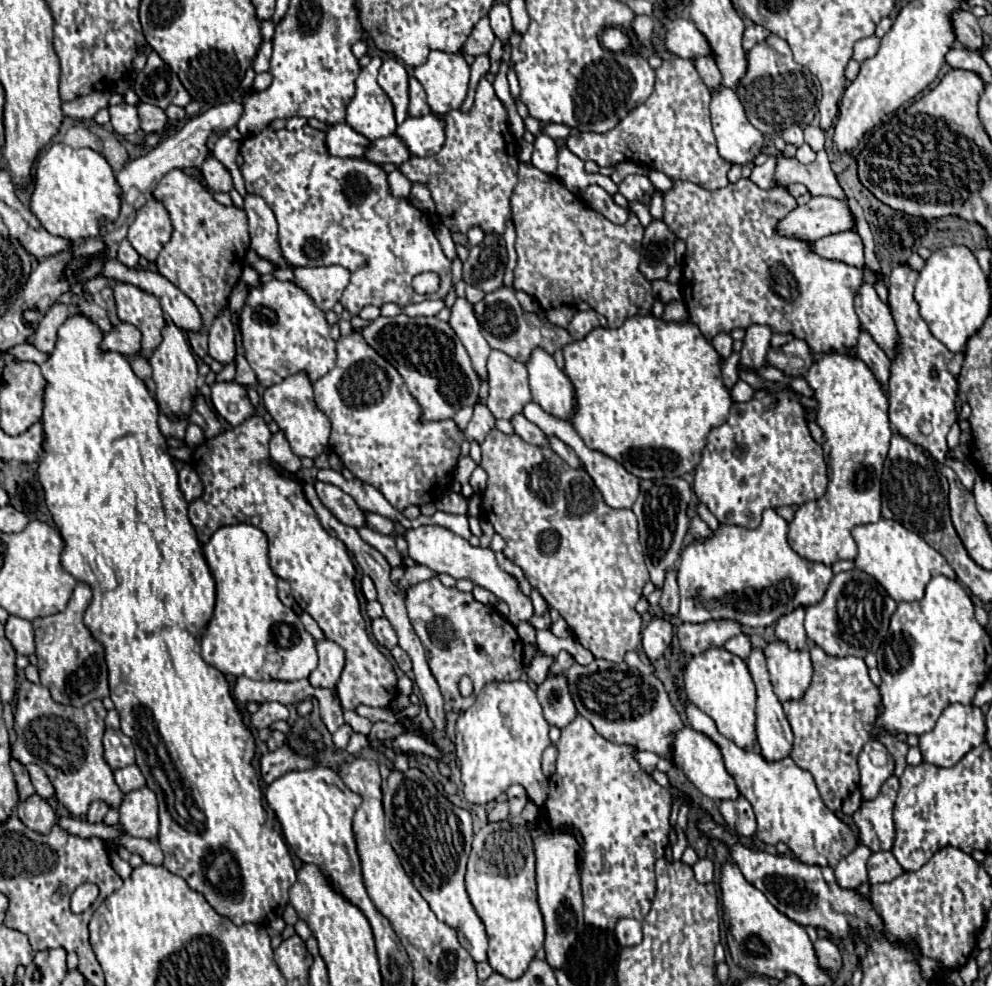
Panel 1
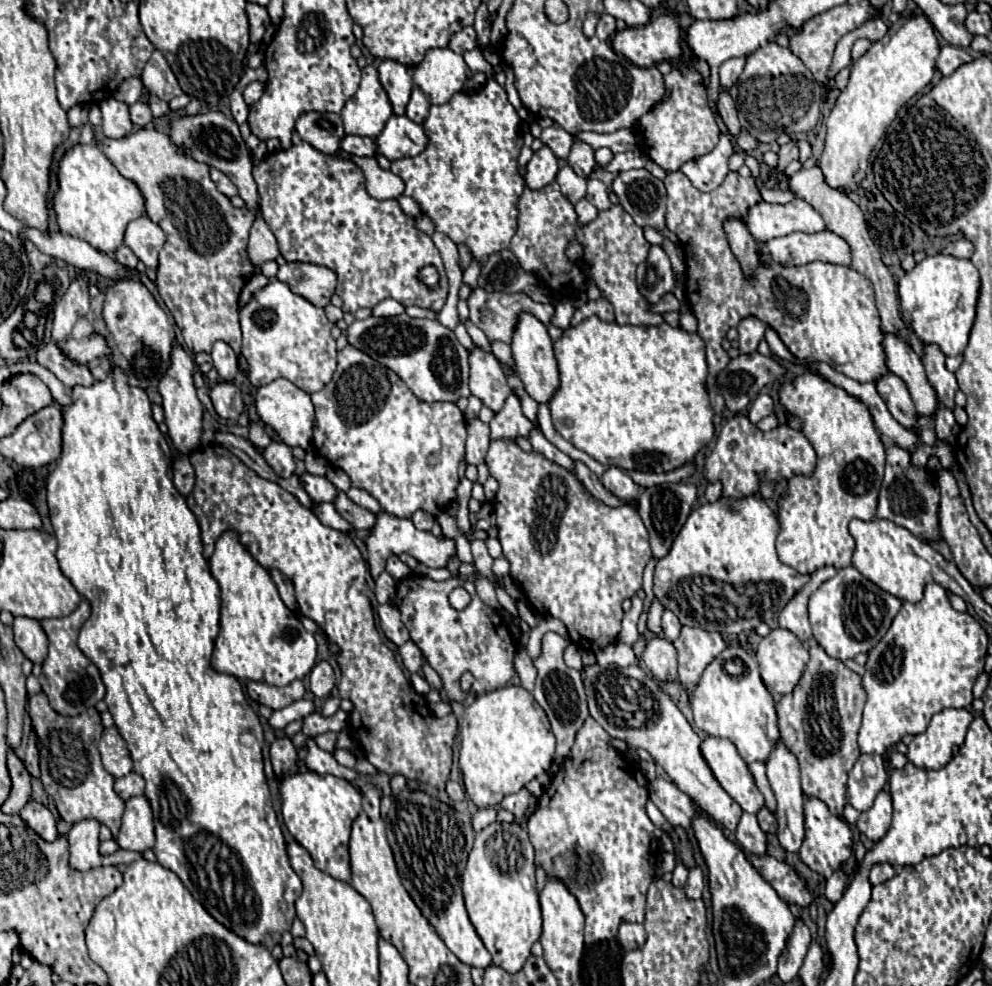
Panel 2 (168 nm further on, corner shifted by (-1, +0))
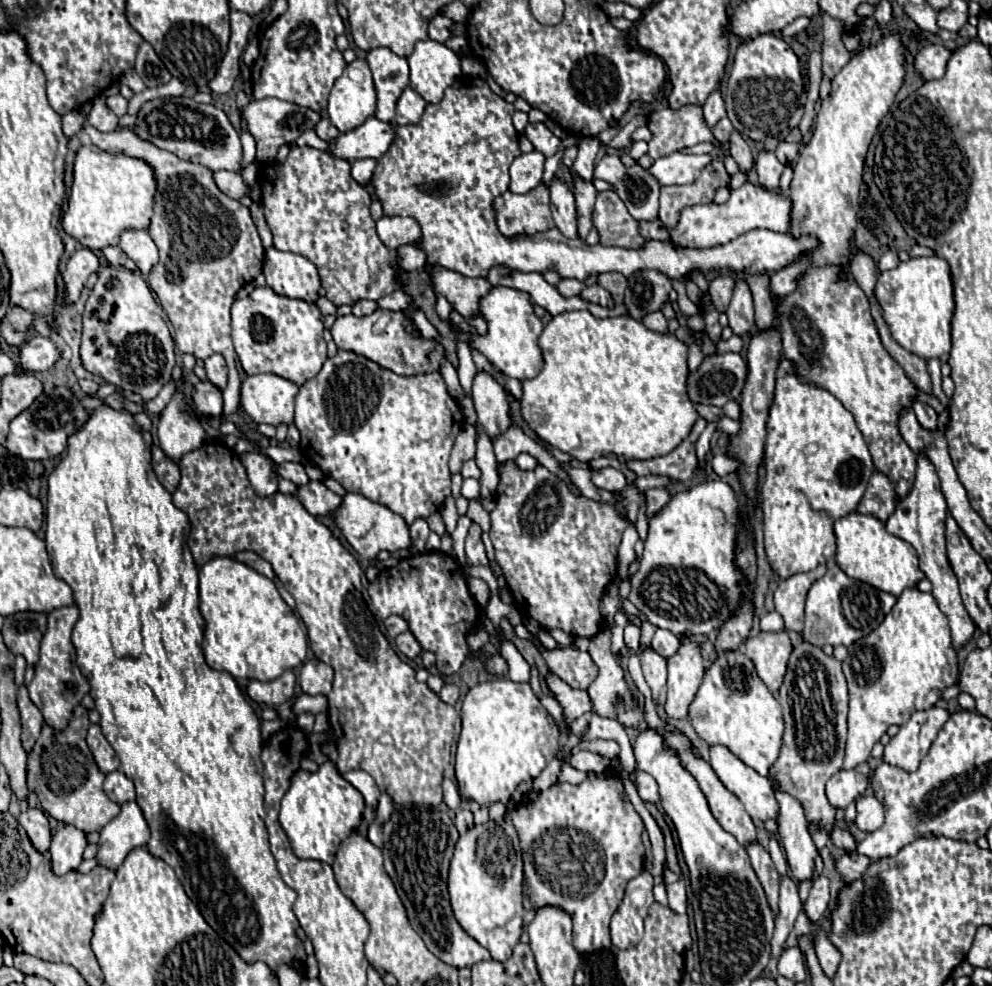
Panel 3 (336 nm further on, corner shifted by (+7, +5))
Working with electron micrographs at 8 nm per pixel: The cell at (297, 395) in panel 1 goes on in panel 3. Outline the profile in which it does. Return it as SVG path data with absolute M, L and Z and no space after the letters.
M275 374L247 376L241 384L241 406L255 424L291 424L297 390L297 384Z

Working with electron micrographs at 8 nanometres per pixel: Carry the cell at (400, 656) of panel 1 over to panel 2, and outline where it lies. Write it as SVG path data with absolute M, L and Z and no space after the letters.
M407 641L405 645L399 647L399 655L403 659L403 665L409 673L417 673L423 665L423 655L421 655L421 649L413 643L413 641Z

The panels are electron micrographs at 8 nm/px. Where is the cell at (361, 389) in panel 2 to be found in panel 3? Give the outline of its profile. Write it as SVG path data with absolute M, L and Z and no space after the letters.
M345 350L327 358L321 372L307 380L295 396L295 426L301 434L301 454L317 464L325 476L337 480L347 492L363 494L387 506L407 524L437 512L451 494L451 472L447 462L459 430L459 420L463 420L461 408L449 396L439 372L397 376L369 358Z

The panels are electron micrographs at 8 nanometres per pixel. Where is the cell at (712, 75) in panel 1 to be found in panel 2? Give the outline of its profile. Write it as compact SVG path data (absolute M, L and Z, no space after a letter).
M719 85L719 97L717 97L717 109L719 109L719 115L723 117L725 121L725 127L731 131L731 133L739 133L741 129L741 123L737 119L737 111L735 111L735 103L729 95L729 91L725 91L721 85Z

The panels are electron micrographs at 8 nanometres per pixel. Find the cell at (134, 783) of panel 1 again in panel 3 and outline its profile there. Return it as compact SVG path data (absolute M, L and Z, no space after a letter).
M115 770L115 772L107 774L103 790L117 804L135 800L135 786L133 786L133 782L121 770Z

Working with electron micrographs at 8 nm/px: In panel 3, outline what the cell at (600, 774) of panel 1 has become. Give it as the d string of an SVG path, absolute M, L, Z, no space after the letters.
M591 774L585 782L573 786L561 782L543 790L535 800L515 806L509 818L519 834L523 854L523 906L525 910L539 910L543 906L559 906L573 918L573 946L579 954L603 950L611 946L609 920L623 900L625 886L631 878L643 872L645 848L641 842L643 820L625 796L623 782L617 776L597 778Z

